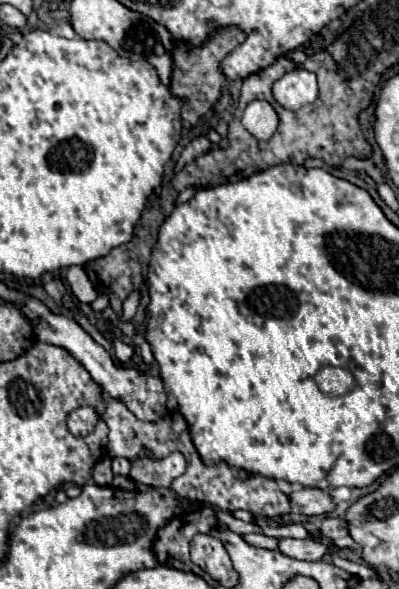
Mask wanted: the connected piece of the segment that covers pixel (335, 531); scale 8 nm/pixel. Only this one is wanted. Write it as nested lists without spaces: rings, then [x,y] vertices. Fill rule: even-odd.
[[[325,517],[323,525],[321,525],[321,535],[327,537],[329,541],[337,541],[337,539],[347,537],[349,535],[347,521],[339,519],[339,517]]]

